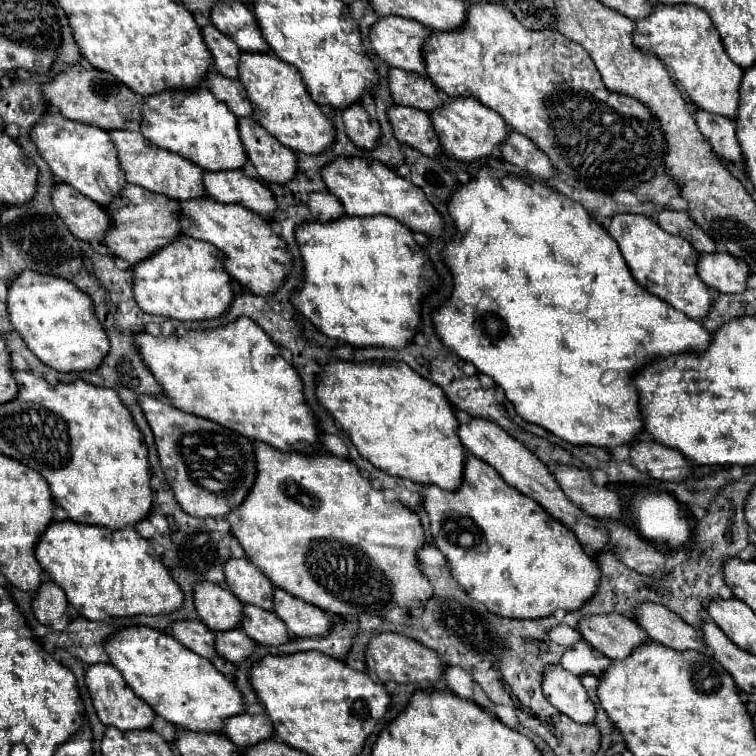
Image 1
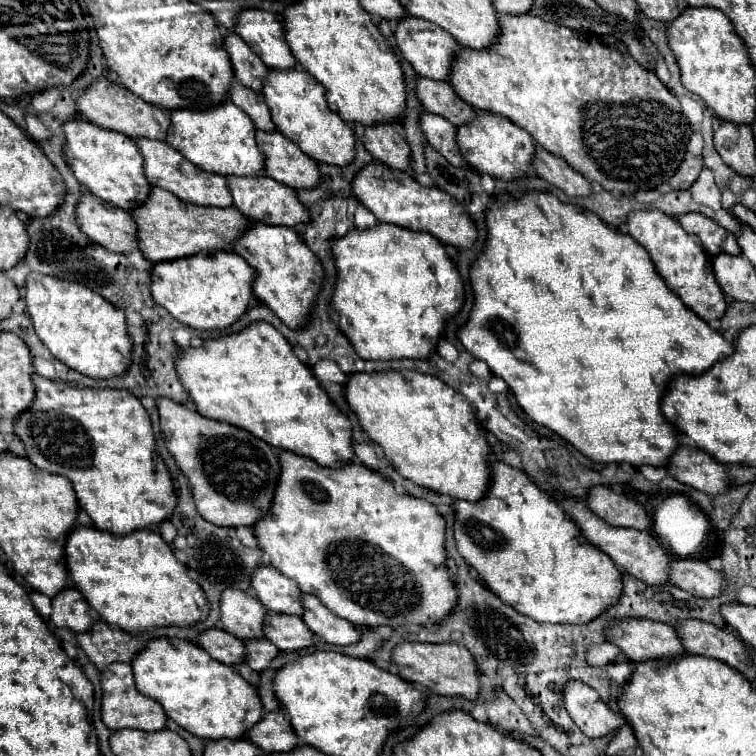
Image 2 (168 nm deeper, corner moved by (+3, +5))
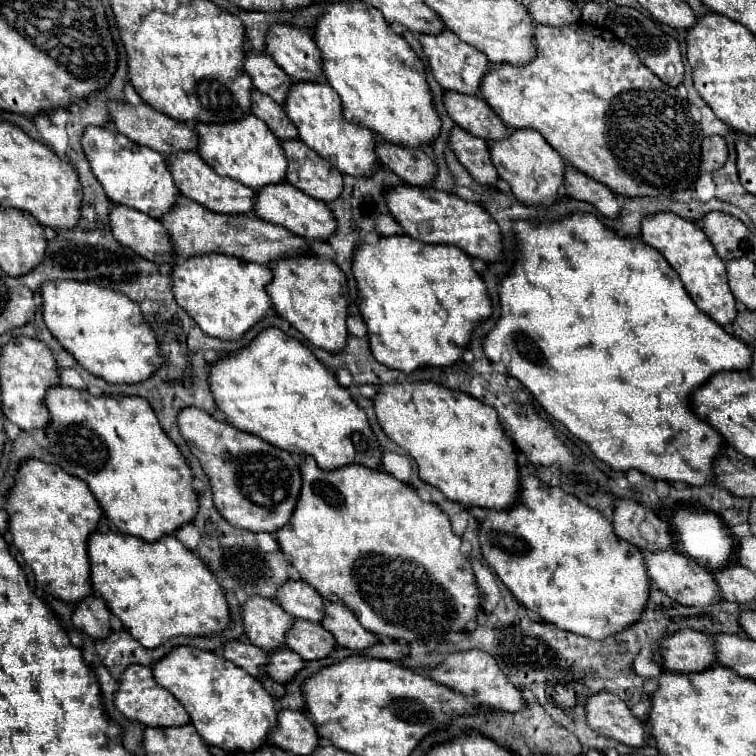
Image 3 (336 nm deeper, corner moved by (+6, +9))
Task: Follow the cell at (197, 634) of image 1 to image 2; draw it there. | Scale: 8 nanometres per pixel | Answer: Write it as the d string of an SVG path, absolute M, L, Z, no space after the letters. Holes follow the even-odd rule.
M211 628L199 636L199 644L211 658L235 666L243 664L243 640L227 634L225 630Z

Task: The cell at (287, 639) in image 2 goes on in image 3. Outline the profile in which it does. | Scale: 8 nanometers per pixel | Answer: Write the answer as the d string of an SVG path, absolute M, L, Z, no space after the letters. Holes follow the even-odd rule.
M296 618L286 634L286 646L300 654L304 660L318 660L332 652L336 646L332 634L318 622Z

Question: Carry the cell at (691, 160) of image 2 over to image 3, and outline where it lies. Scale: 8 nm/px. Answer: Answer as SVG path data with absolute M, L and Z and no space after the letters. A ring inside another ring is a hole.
M710 136L702 140L702 158L700 158L700 172L714 172L726 162L728 150L726 142L720 136Z

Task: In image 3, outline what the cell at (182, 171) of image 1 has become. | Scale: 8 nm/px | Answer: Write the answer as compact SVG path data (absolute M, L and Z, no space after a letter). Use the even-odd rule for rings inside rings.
M190 150L176 152L176 154L166 158L166 166L172 172L174 184L180 190L180 194L202 204L202 206L206 206L208 210L220 212L220 214L250 214L252 212L254 190L232 180L232 178L222 178L216 172L208 170L208 164L202 158L198 158L196 152L190 152Z

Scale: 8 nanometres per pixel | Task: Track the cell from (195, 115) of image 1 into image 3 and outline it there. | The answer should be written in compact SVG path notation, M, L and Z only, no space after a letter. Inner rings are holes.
M246 114L244 118L226 124L196 124L194 130L198 136L196 152L216 174L234 178L254 190L284 180L284 152L280 150L280 144L276 136L270 132L270 128L254 114Z

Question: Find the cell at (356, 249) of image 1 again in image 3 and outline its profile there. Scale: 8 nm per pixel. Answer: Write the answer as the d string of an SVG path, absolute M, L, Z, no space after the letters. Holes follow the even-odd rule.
M406 234L380 236L376 244L360 242L354 250L352 274L362 298L358 308L368 330L372 356L388 368L412 372L424 366L450 366L458 362L474 324L492 314L486 286L472 268L470 256L450 244L424 244Z

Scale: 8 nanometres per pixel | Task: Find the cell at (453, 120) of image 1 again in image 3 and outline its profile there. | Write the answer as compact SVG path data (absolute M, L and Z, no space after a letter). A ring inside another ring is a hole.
M510 130L510 134L502 140L486 140L486 146L490 152L490 160L498 170L498 176L510 184L514 196L520 202L530 206L550 206L562 194L564 160L536 130Z

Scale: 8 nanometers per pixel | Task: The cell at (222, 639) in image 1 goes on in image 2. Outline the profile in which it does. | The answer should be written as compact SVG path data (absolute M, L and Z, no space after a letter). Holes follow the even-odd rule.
M261 638L261 640L245 640L245 650L247 650L245 664L251 666L257 672L267 670L269 664L271 664L271 660L279 654L277 646L271 644L267 638Z

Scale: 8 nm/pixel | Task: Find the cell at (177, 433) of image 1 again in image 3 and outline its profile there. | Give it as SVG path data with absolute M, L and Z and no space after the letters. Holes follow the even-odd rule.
M188 406L180 410L176 424L190 452L210 478L214 506L228 524L250 532L276 532L288 524L296 494L300 494L300 472L296 470L300 458L296 454L290 456L290 452L216 420L200 408Z

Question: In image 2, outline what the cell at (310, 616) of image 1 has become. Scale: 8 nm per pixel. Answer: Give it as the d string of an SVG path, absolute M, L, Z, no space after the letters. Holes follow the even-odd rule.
M303 594L303 606L305 606L303 614L305 624L311 630L315 630L315 634L325 642L335 646L349 646L361 640L361 632L351 622L331 614L331 610L327 610L327 606L319 602L319 598Z

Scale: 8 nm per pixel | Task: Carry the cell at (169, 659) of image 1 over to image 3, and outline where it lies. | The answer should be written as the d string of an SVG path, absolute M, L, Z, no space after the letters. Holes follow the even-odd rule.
M176 646L152 664L158 686L170 690L190 716L190 724L204 738L206 744L218 746L226 752L256 750L266 742L270 728L276 724L274 698L262 688L260 680L246 670L228 662L222 654L200 650L192 646Z

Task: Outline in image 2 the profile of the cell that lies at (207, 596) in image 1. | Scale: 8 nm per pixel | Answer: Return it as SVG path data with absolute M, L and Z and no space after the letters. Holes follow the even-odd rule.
M227 588L221 594L223 628L239 640L263 638L263 622L269 612L251 594Z

